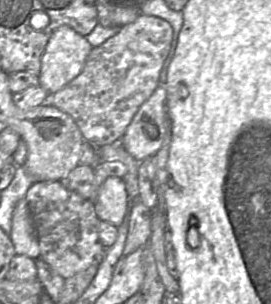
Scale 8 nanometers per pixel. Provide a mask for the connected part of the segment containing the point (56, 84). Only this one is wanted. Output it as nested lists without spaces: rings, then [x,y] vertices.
[[[69,26],[58,27],[41,58],[39,85],[49,94],[62,89],[81,73],[91,49],[84,36]]]

